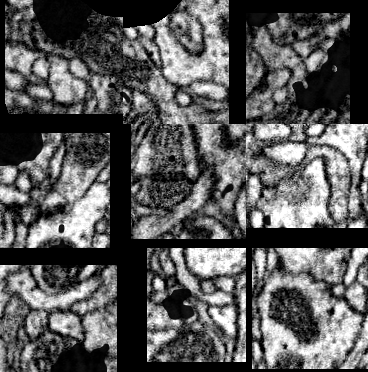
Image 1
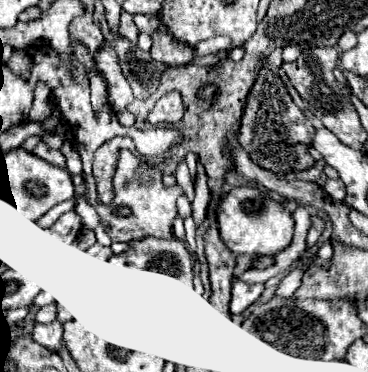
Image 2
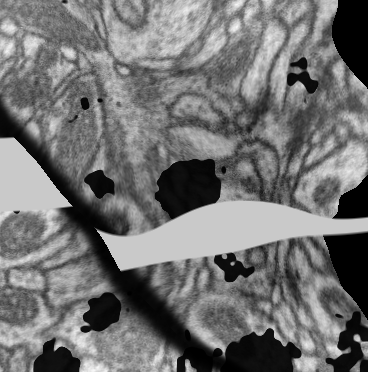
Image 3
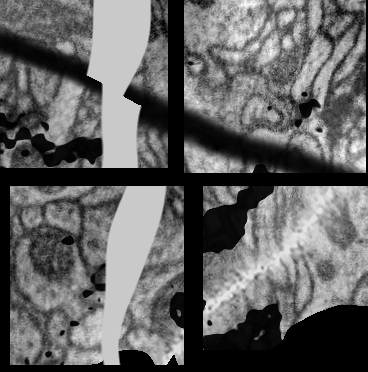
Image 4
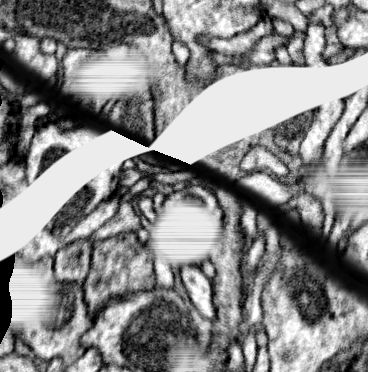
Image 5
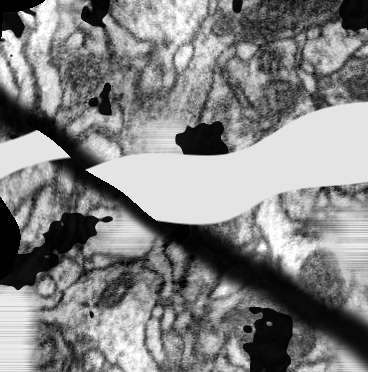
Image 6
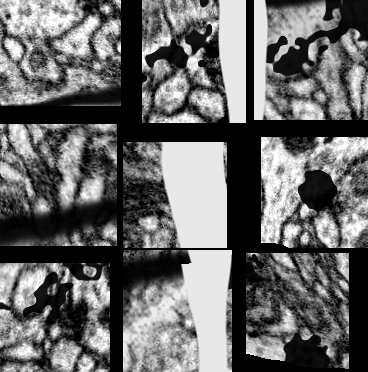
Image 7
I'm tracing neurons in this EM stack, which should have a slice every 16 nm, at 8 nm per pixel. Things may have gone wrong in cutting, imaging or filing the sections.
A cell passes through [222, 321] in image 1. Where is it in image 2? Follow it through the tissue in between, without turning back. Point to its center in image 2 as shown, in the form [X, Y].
[243, 295]

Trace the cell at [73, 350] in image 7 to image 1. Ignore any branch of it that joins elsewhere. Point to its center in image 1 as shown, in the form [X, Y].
[356, 295]

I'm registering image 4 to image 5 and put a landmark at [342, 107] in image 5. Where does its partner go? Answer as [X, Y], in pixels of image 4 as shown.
[330, 48]

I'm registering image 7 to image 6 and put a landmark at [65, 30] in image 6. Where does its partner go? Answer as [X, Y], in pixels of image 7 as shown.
[7, 155]

